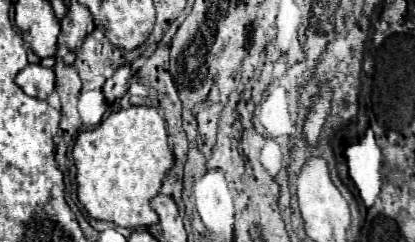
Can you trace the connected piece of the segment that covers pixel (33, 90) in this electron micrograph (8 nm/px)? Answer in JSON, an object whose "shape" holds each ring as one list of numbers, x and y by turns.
{"shape":[[28,64,18,76,16,84,32,98,46,100,54,90,54,70,40,64]]}

